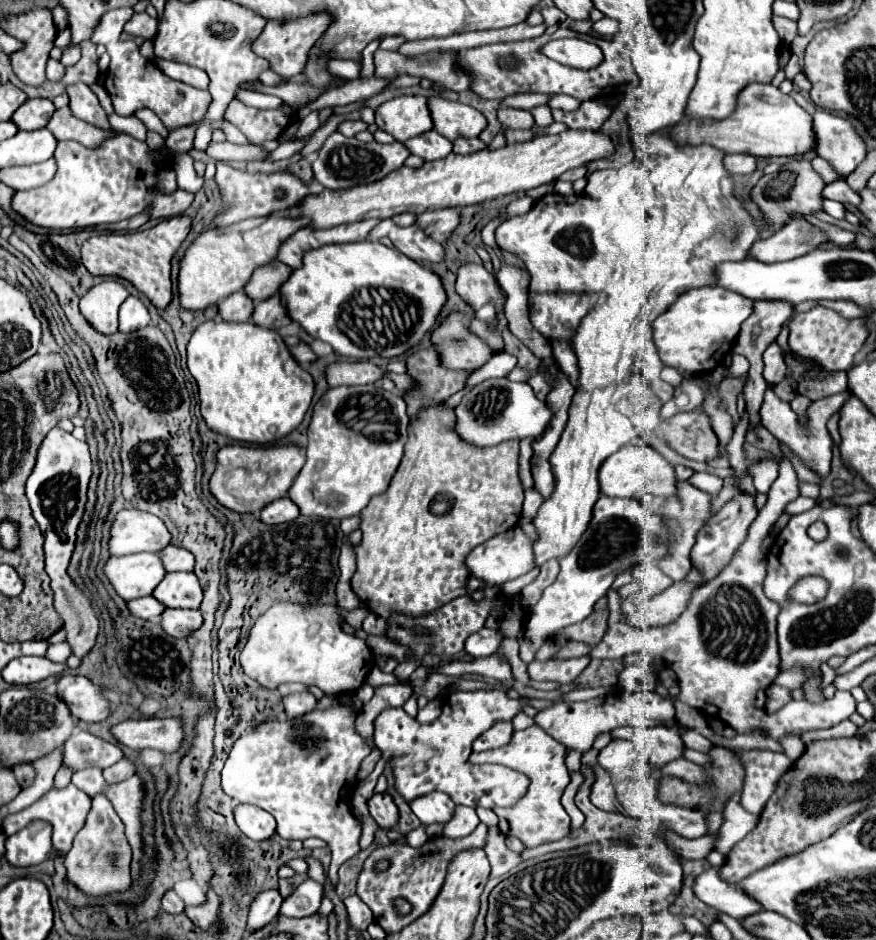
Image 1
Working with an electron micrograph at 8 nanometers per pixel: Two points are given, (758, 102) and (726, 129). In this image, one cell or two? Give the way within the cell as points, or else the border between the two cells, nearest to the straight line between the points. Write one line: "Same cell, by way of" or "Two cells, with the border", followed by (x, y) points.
Same cell, by way of (745, 125)

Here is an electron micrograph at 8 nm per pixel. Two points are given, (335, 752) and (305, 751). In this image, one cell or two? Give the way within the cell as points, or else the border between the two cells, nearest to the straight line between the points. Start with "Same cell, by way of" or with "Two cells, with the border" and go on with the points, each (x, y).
Same cell, by way of (321, 744)

